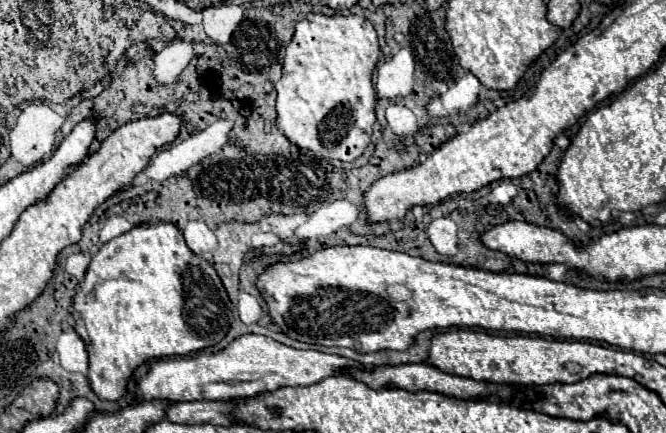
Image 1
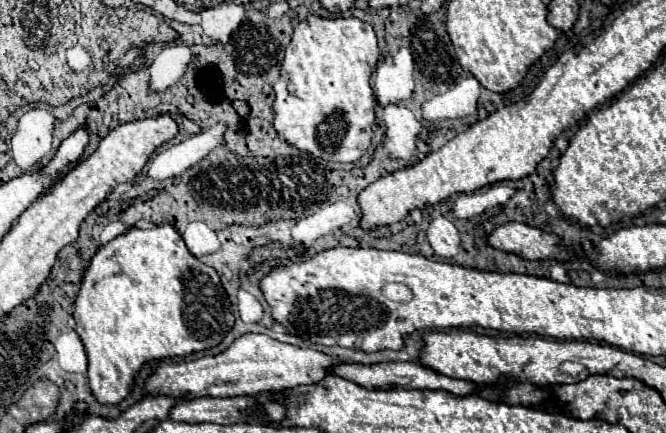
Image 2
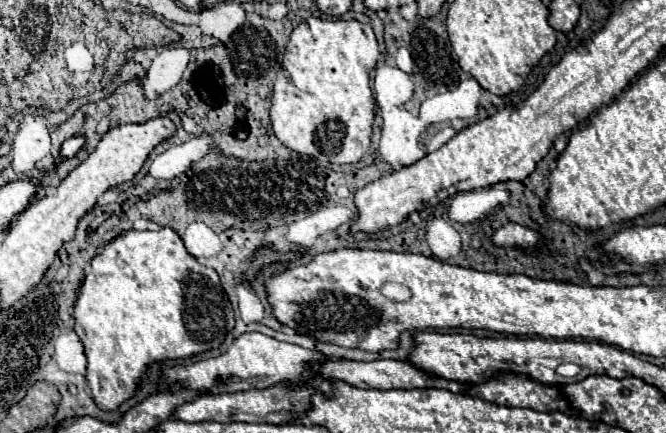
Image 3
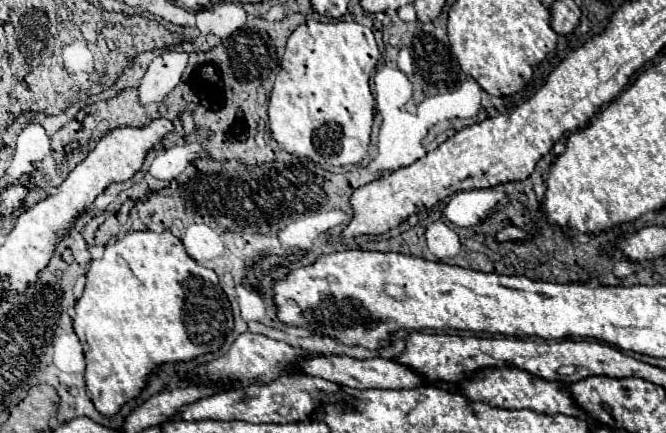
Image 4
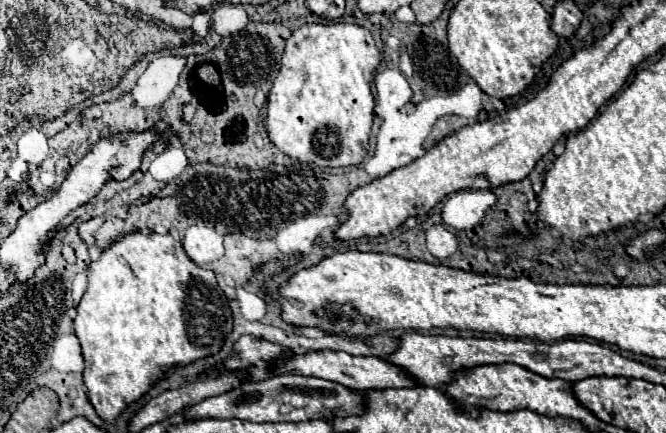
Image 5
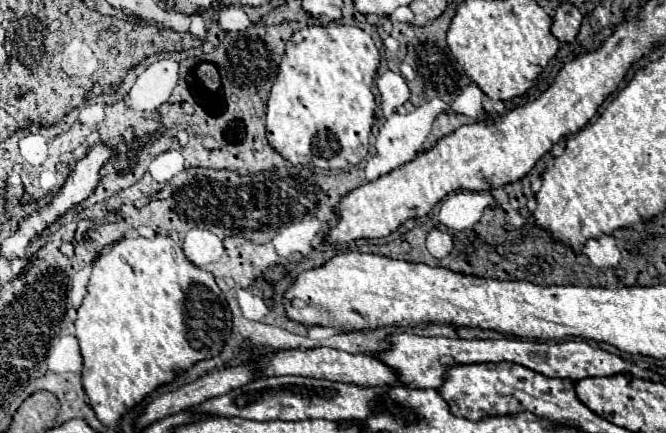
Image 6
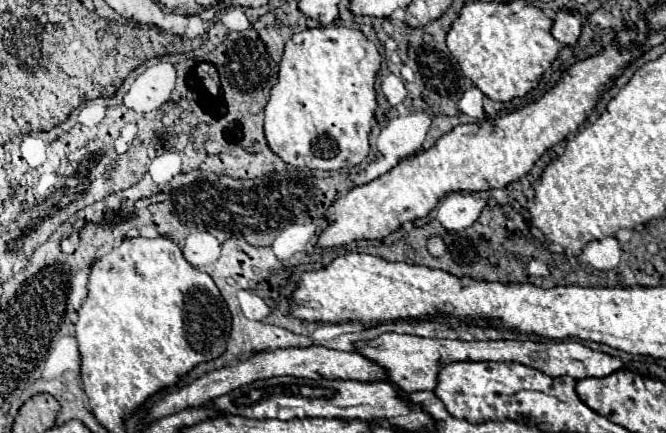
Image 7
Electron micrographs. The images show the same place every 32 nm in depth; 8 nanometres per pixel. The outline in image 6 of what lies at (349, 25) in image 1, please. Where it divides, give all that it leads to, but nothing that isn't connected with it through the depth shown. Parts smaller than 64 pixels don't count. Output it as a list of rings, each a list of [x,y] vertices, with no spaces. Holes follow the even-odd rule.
[[[328,24],[296,30],[286,42],[276,82],[270,90],[266,110],[266,138],[292,164],[314,164],[318,168],[346,168],[360,164],[368,154],[368,138],[374,122],[372,84],[380,66],[380,52],[372,36],[358,26]]]

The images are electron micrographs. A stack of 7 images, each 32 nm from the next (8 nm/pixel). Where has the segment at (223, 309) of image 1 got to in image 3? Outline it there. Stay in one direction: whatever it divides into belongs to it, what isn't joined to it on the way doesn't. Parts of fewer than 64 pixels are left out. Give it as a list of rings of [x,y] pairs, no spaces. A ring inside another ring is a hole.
[[[164,226],[156,232],[152,230],[128,230],[120,236],[116,236],[112,242],[108,242],[104,246],[104,250],[92,258],[90,262],[90,268],[86,270],[84,274],[84,284],[82,284],[82,290],[78,294],[78,300],[76,300],[76,306],[74,306],[74,330],[76,334],[80,336],[82,344],[84,344],[84,352],[86,352],[86,358],[88,358],[88,372],[86,372],[86,380],[88,380],[88,386],[90,386],[90,392],[92,392],[92,398],[96,400],[96,404],[104,410],[116,410],[124,400],[128,400],[130,396],[134,396],[136,392],[136,384],[138,384],[138,378],[142,376],[142,372],[146,370],[148,364],[152,362],[162,362],[162,360],[174,360],[174,358],[188,358],[188,356],[194,356],[198,352],[206,352],[206,350],[212,350],[212,348],[218,348],[222,344],[222,340],[226,338],[226,334],[234,328],[234,314],[232,314],[232,306],[230,306],[230,300],[226,296],[226,292],[222,290],[220,286],[220,280],[218,280],[218,274],[214,272],[214,268],[206,268],[202,266],[194,256],[188,254],[182,238],[170,228],[170,226]]]

